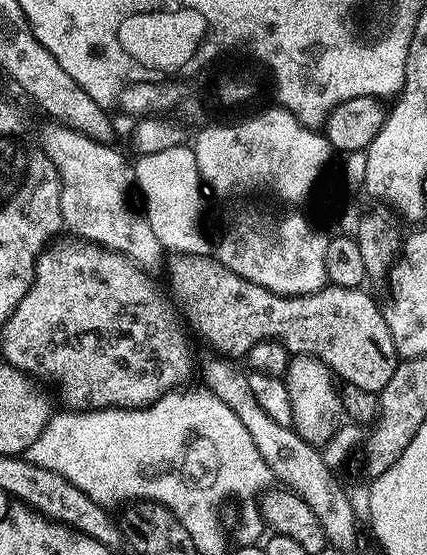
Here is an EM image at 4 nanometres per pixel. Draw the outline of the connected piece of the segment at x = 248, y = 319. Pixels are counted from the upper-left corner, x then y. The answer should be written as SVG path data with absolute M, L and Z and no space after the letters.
M211 255L193 256L181 261L176 268L180 296L184 299L189 314L196 319L196 326L201 334L216 347L213 349L233 358L244 358L247 357L250 346L263 340L277 340L296 356L312 356L315 360L320 360L331 370L333 377L339 378L343 383L379 394L386 382L390 382L398 363L394 338L390 338L383 307L378 300L376 304L375 298L364 292L363 287L325 286L305 296L279 296L277 292L242 279L234 274L234 270L230 270Z

